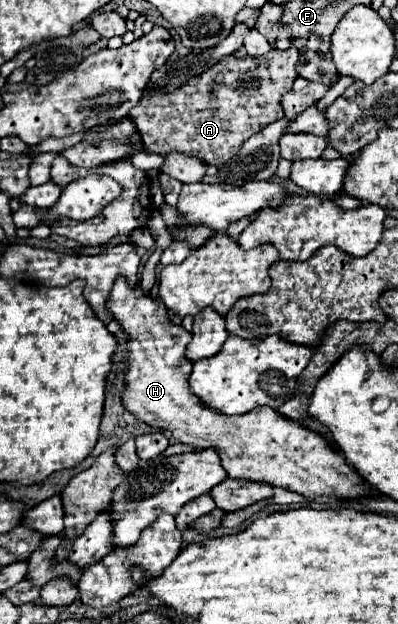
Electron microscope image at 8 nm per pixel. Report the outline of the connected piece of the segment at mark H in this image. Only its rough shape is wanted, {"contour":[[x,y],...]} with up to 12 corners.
{"contour":[[116,279],[122,405],[228,477],[360,497],[328,441],[270,407],[226,417],[190,391],[192,335]]}

